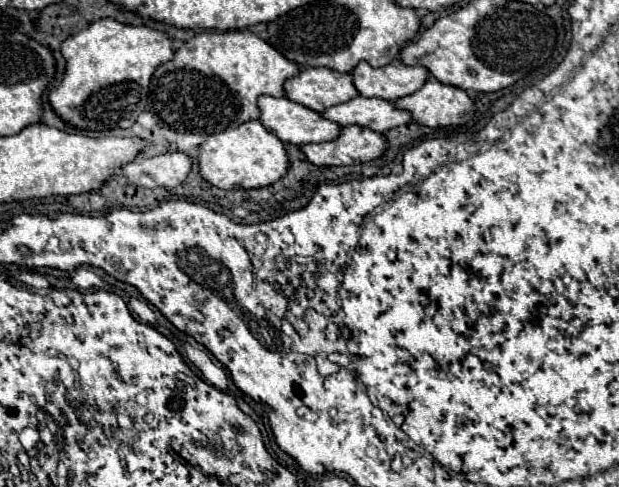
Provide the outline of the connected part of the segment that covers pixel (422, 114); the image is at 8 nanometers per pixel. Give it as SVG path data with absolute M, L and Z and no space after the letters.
M428 79L416 93L406 95L398 101L394 101L398 109L406 109L412 113L412 119L420 125L426 127L448 127L448 125L466 125L474 113L476 113L476 105L470 99L470 95L454 85L444 85L436 79Z

